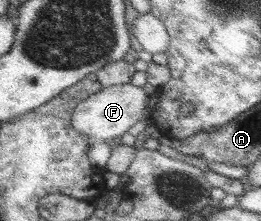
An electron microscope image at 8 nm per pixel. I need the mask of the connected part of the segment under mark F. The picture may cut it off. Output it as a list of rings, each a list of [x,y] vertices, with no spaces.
[[[129,83],[100,88],[100,90],[80,100],[70,116],[70,126],[75,129],[88,143],[110,142],[121,136],[137,120],[144,118],[145,107],[150,94],[141,90],[141,87]]]

